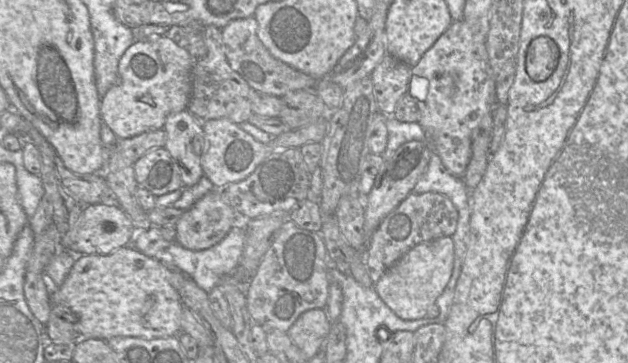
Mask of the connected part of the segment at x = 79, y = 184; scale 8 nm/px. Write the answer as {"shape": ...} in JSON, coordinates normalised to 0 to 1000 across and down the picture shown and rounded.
{"shape":[[[89,421],[86,446],[97,504],[100,507],[104,521],[123,551],[137,565],[153,559],[183,562],[180,532],[170,510],[170,501],[164,485],[154,477],[124,479],[116,471],[111,471],[102,457],[100,446],[89,427]]]}

